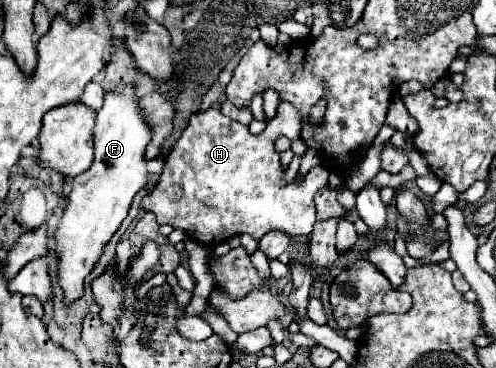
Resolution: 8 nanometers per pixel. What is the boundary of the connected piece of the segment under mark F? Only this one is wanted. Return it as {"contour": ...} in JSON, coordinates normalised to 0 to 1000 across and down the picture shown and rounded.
{"contour":[[[250,228],[238,245],[214,250],[190,348],[190,440],[181,462],[149,484],[149,511],[137,527],[137,560],[113,625],[113,690],[121,701],[117,766],[129,783],[133,826],[165,810],[169,755],[198,712],[210,663],[254,592],[270,527],[298,495],[290,413],[306,380],[306,348],[278,277],[282,261],[270,228]]]}

